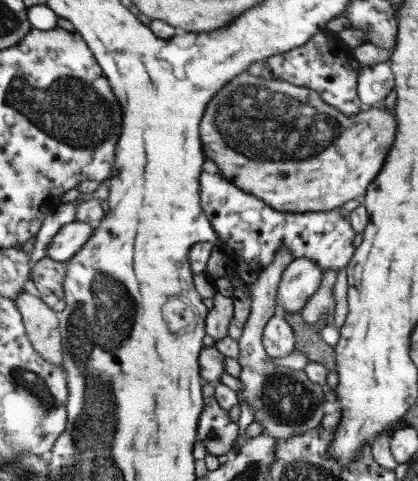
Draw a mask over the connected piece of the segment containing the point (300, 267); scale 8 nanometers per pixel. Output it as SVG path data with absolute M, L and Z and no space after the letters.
M299 257L291 262L283 272L277 294L280 315L302 311L307 299L319 288L323 275L313 259Z

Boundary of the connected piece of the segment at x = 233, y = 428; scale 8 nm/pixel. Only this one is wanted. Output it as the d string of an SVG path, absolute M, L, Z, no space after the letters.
M217 381L205 382L205 408L200 418L199 440L208 453L216 456L225 454L230 457L232 456L231 448L235 446L239 438L239 428L217 400L218 383Z

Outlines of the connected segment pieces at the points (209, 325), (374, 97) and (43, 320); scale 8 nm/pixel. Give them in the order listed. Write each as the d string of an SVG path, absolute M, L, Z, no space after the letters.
M215 292L212 307L205 318L205 334L213 339L214 344L227 336L228 324L232 321L233 312L235 312L233 297L225 297Z
M387 64L358 66L357 96L365 107L381 107L383 99L394 89L394 79Z
M26 287L15 301L24 316L26 332L33 346L51 363L64 365L59 313L47 301L41 300L31 287Z

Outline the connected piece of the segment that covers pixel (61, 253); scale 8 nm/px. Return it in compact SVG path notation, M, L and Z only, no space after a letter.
M79 220L66 224L49 244L47 257L64 263L71 260L91 240L95 228L93 224Z

